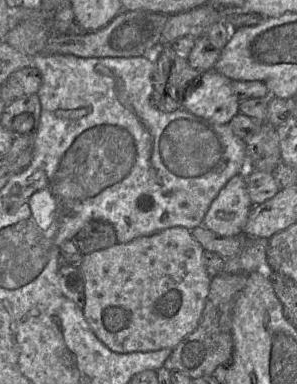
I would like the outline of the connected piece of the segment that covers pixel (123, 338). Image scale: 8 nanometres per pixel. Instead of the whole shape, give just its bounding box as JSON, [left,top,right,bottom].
[83,227,211,353]

